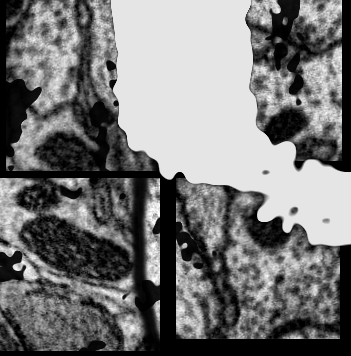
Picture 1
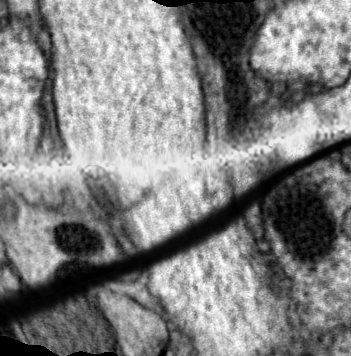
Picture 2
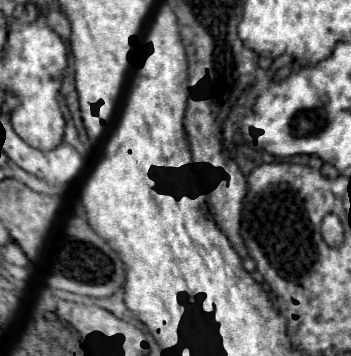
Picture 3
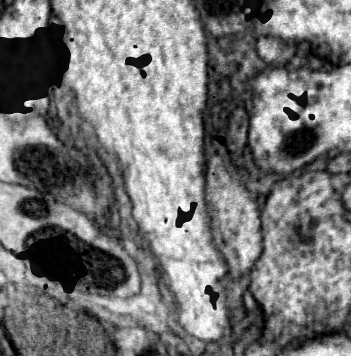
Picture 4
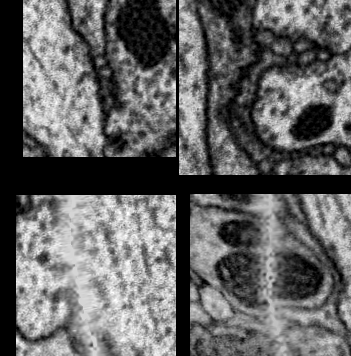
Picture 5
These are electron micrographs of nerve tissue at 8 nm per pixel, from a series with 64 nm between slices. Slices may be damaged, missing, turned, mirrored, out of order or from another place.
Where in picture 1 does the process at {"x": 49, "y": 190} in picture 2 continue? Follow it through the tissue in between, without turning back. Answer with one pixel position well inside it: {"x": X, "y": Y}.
{"x": 57, "y": 143}

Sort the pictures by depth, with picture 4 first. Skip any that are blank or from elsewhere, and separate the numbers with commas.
4, 1, 5, 2, 3

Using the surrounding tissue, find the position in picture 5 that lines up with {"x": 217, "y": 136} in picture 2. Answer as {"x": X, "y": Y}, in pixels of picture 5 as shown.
{"x": 220, "y": 94}

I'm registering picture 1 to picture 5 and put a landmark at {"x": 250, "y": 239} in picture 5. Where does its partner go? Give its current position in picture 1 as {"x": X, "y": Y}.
{"x": 54, "y": 204}

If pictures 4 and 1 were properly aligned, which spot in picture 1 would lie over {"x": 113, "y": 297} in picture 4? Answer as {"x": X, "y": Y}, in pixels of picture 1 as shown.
{"x": 116, "y": 286}

